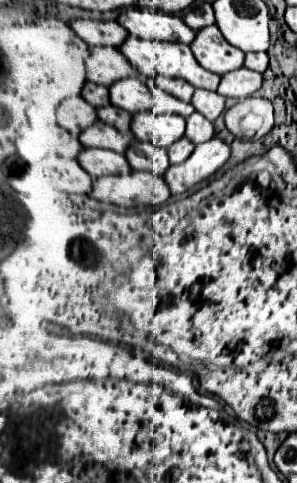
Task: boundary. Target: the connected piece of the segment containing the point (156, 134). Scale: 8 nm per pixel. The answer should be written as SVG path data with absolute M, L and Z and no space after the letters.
M139 111L133 115L131 131L137 139L149 139L157 147L169 147L185 133L185 119L179 115L155 115L151 111Z

